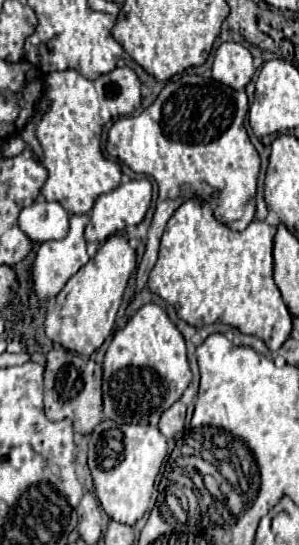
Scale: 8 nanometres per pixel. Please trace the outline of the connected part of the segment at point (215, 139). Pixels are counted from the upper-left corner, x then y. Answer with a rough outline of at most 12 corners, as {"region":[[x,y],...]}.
{"region":[[196,74],[118,118],[108,154],[160,192],[136,292],[168,218],[208,202],[254,220],[260,156],[248,98]]}

